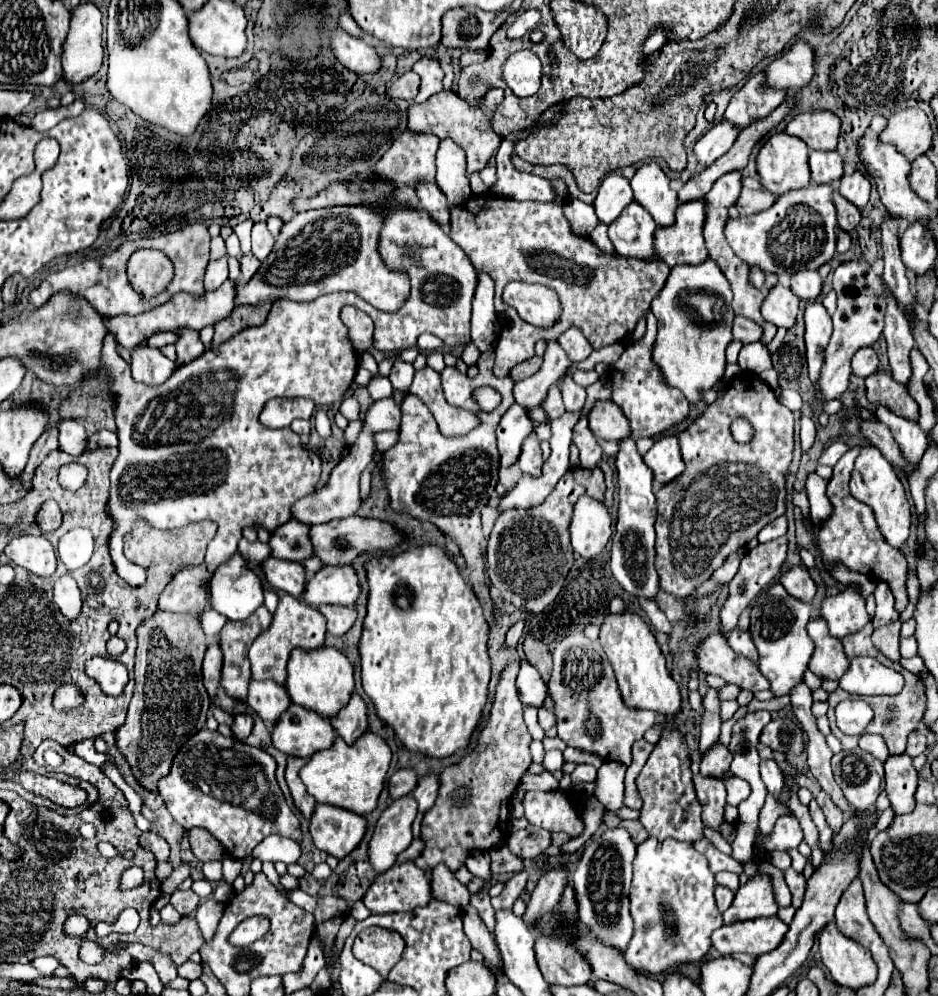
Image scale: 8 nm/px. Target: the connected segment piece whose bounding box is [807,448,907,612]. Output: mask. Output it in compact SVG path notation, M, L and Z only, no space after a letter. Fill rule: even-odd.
M851 448L835 466L833 466L833 476L827 484L827 496L835 506L835 512L831 516L829 522L821 524L819 532L815 532L812 522L807 524L807 534L813 538L815 548L819 550L823 564L825 566L835 566L835 564L845 564L849 570L861 572L861 574L871 574L871 578L877 580L885 580L893 594L895 594L895 604L897 610L901 612L907 606L907 592L905 592L905 578L907 578L907 560L903 556L901 550L895 550L891 546L887 546L885 538L881 536L875 518L873 518L873 510L855 500L849 492L849 476L853 470L853 462L857 458L861 448Z

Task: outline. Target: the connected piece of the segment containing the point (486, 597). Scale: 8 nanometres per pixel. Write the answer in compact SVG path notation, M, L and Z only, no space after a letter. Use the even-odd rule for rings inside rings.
M487 352L487 354L481 354L479 362L477 362L477 368L479 368L479 374L475 378L469 378L465 374L461 374L457 368L445 368L441 374L445 374L445 400L455 406L455 408L463 408L463 410L469 410L473 412L475 416L479 416L479 426L475 426L471 432L463 434L463 436L443 436L433 414L429 412L429 408L421 402L421 398L417 398L415 394L407 394L401 402L401 426L399 426L399 442L389 448L387 452L383 452L383 460L381 460L381 478L385 482L385 488L389 492L389 502L391 502L391 508L395 512L407 512L409 516L413 518L419 518L419 520L425 520L425 522L431 522L435 524L443 534L451 536L457 546L461 548L461 556L465 558L467 566L473 568L473 572L470 575L470 584L477 584L476 596L481 602L484 610L485 618L491 626L495 616L495 607L489 594L489 582L484 579L483 570L485 568L485 560L483 560L483 554L485 554L485 548L481 546L483 544L483 532L481 532L481 510L487 506L491 494L495 492L495 486L497 486L497 474L499 474L499 466L501 466L501 458L499 458L499 450L497 450L497 438L495 438L495 430L499 426L499 420L501 416L507 412L507 408L515 402L513 400L513 382L509 376L505 378L499 378L493 374L493 362L495 362L495 352ZM475 386L493 386L499 394L501 394L501 404L491 412L491 414L485 414L479 410L479 406L471 400L471 392Z

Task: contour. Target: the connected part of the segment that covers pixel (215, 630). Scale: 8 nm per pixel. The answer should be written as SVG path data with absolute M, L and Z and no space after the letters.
M207 608L201 614L201 626L203 626L203 632L209 640L213 640L221 632L225 622L227 622L227 618L223 618L221 614L215 614L215 610L211 610L211 608Z

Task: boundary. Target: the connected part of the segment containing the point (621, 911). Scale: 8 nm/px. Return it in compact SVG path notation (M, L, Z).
M605 828L593 842L587 844L579 864L573 870L575 894L579 894L579 922L587 932L603 944L627 950L633 934L633 922L629 916L629 888L631 888L631 862L637 854L637 846L623 828Z

